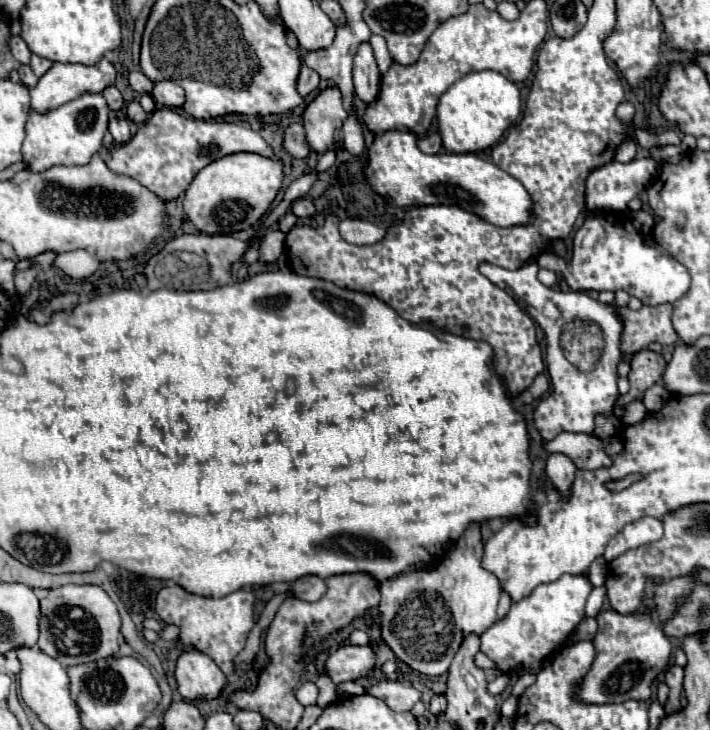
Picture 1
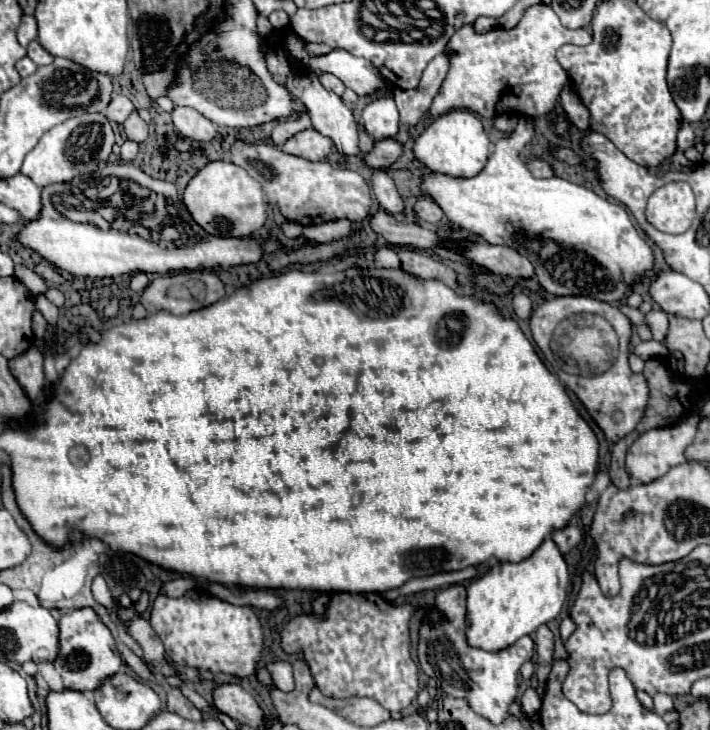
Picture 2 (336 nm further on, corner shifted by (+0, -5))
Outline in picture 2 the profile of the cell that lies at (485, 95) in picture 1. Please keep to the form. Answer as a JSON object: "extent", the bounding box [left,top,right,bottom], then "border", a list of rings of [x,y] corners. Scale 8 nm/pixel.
{"extent":[414,111,490,177],"border":[[[450,111],[432,121],[414,141],[414,157],[432,173],[444,173],[450,177],[474,177],[486,165],[488,145],[490,141],[478,115],[470,111]]]}

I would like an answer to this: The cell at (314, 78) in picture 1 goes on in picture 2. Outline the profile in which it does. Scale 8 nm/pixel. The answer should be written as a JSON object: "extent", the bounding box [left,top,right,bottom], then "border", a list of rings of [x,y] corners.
{"extent":[318,73,346,95],"border":[[[322,73],[318,79],[320,79],[320,83],[324,85],[324,89],[334,91],[336,95],[342,95],[342,93],[344,93],[344,89],[346,89],[346,87],[344,87],[344,83],[342,83],[336,75],[332,75],[332,73]]]}

